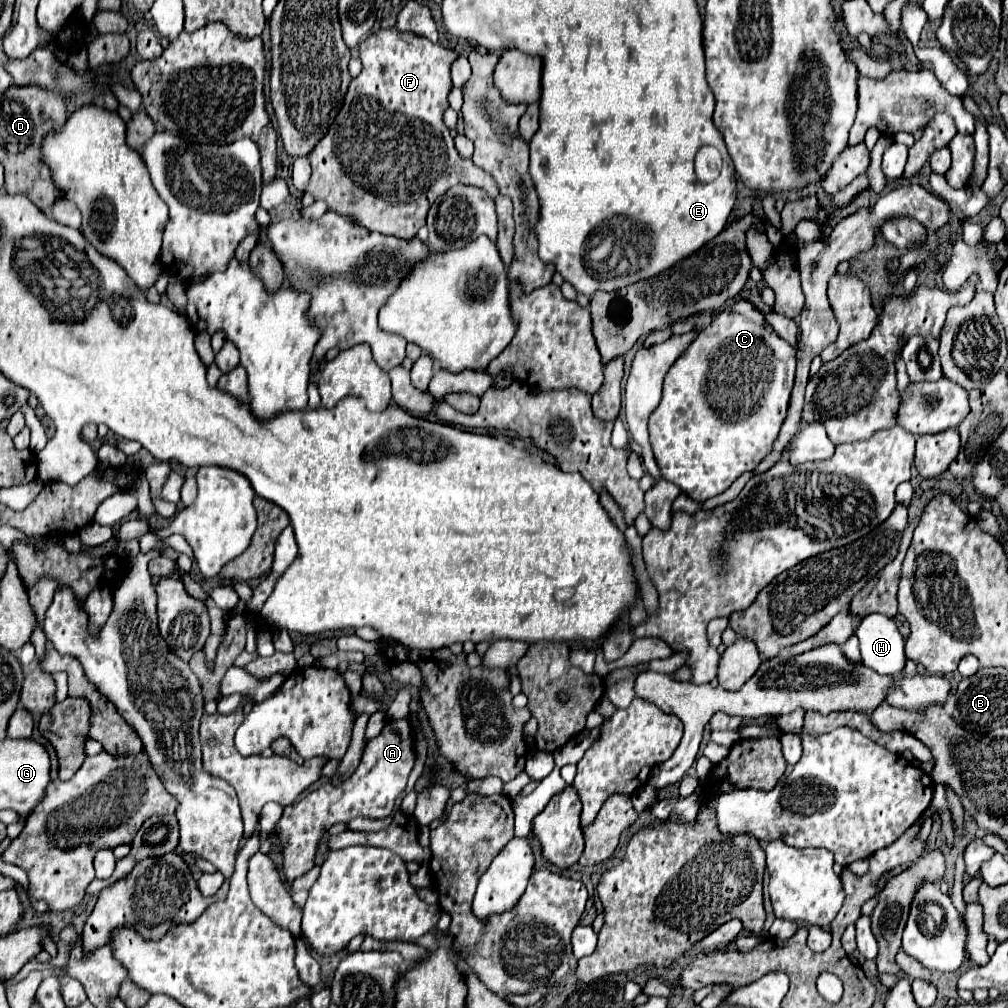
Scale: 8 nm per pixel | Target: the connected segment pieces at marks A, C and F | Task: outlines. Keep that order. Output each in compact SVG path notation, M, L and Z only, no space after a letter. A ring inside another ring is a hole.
M389 719L381 735L367 743L361 765L349 779L339 785L327 781L319 789L305 793L295 805L287 805L283 809L283 817L277 821L275 827L275 837L281 843L281 869L287 877L287 883L293 883L299 875L305 875L315 865L319 843L331 825L351 821L357 815L375 819L387 817L393 811L397 797L407 789L407 779L413 763L413 729L409 719Z
M735 301L729 309L723 309L717 319L705 327L699 337L683 351L683 355L673 363L673 367L669 369L667 377L665 377L665 385L663 385L663 397L659 407L651 413L649 417L649 439L651 439L651 447L653 447L653 455L657 459L657 465L661 467L661 475L675 483L683 493L691 495L695 501L705 501L709 497L715 497L719 493L723 493L741 473L755 469L763 457L767 457L767 453L771 453L771 445L775 443L775 437L779 437L779 429L783 427L783 421L787 417L787 405L789 405L789 397L791 397L791 389L793 389L793 379L795 379L795 349L783 341L765 321L765 315L749 301Z
M379 29L367 37L359 47L363 69L355 79L351 79L335 125L331 125L323 141L319 141L319 145L315 145L315 149L309 153L313 175L307 185L307 193L319 201L325 201L331 211L355 217L371 231L405 239L417 235L419 227L425 225L425 215L433 201L457 183L485 189L487 195L495 199L499 195L495 181L473 161L459 157L453 137L443 121L443 113L449 107L447 97L453 89L451 65L457 57L457 51L451 51L441 43L431 43L427 37L419 37L417 33Z

